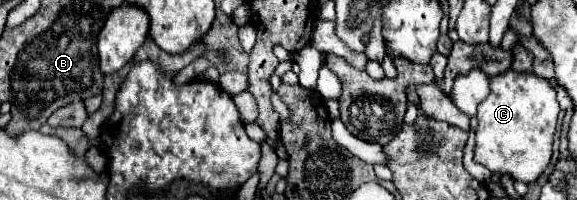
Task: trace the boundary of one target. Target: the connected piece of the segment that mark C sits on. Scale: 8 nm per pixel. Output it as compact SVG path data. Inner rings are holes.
M502 72L490 80L490 96L478 104L474 160L492 172L510 174L526 184L534 182L548 166L558 118L556 90L534 72Z

